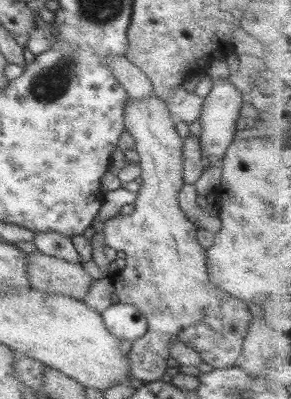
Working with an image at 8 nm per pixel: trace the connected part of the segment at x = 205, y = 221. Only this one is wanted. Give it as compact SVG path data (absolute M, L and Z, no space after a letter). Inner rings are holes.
M183 184L177 195L178 207L182 210L185 217L197 228L202 228L211 233L218 232L220 228L220 219L218 217L208 216L202 209L202 204L197 197L197 192L192 184Z

